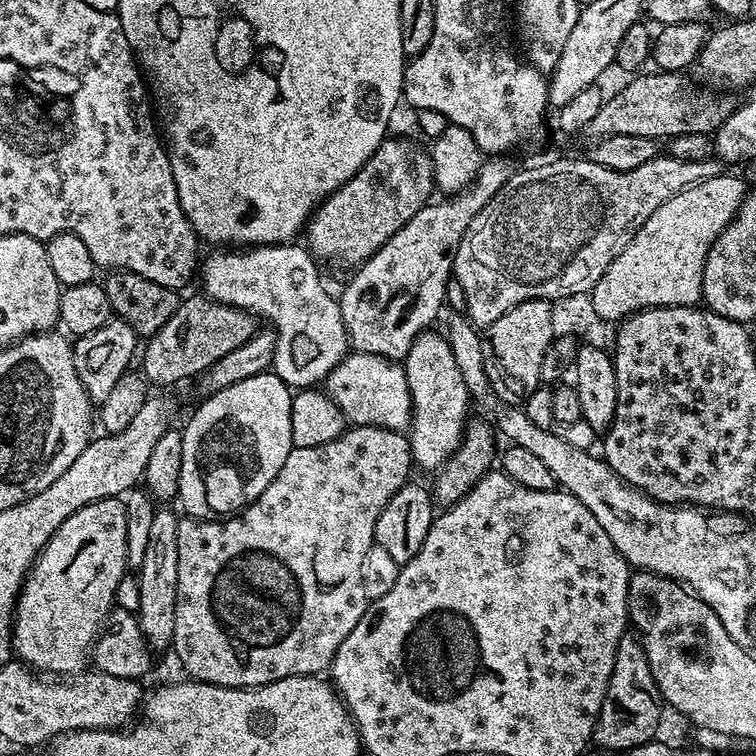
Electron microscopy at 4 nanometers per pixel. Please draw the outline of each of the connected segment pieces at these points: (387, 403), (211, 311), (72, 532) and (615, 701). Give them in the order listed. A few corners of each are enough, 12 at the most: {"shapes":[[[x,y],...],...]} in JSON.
{"shapes":[[[349,351],[326,379],[352,426],[407,433],[403,363]],[[205,294],[147,337],[149,385],[199,377],[258,331]],[[123,499],[70,514],[36,557],[12,651],[85,671],[128,568]],[[639,635],[614,654],[592,744],[626,754],[653,743],[660,687]]]}

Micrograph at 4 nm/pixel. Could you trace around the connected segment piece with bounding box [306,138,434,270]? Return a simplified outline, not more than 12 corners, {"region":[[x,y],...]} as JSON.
{"region":[[385,138],[312,213],[317,261],[365,264],[434,192],[429,153]]}

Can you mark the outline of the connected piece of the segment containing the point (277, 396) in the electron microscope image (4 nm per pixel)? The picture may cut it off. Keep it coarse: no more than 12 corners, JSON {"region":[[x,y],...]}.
{"region":[[272,371],[211,393],[183,425],[204,452],[192,518],[253,504],[292,453],[293,389]]}

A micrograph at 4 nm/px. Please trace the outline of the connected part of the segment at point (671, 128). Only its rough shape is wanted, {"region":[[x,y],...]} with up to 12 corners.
{"region":[[633,75],[605,99],[592,138],[708,134],[733,101],[687,75]]}

